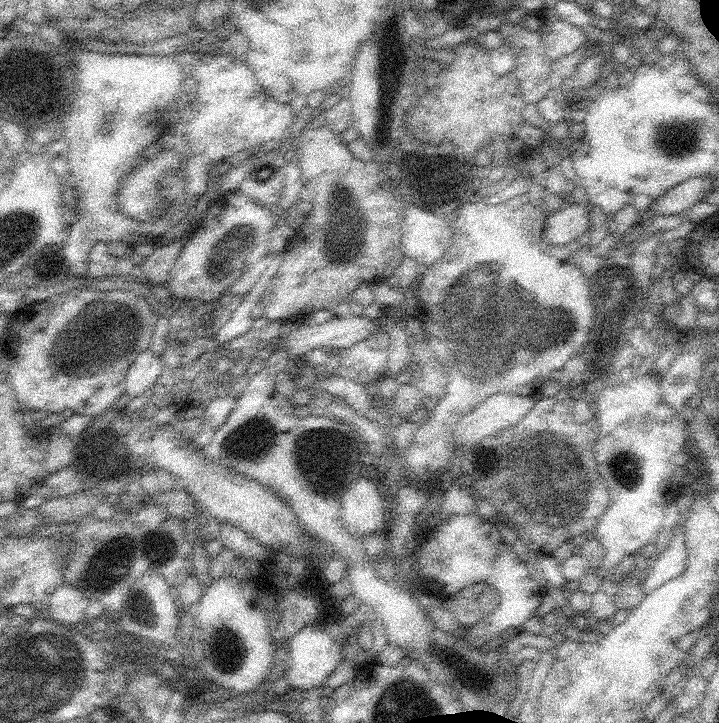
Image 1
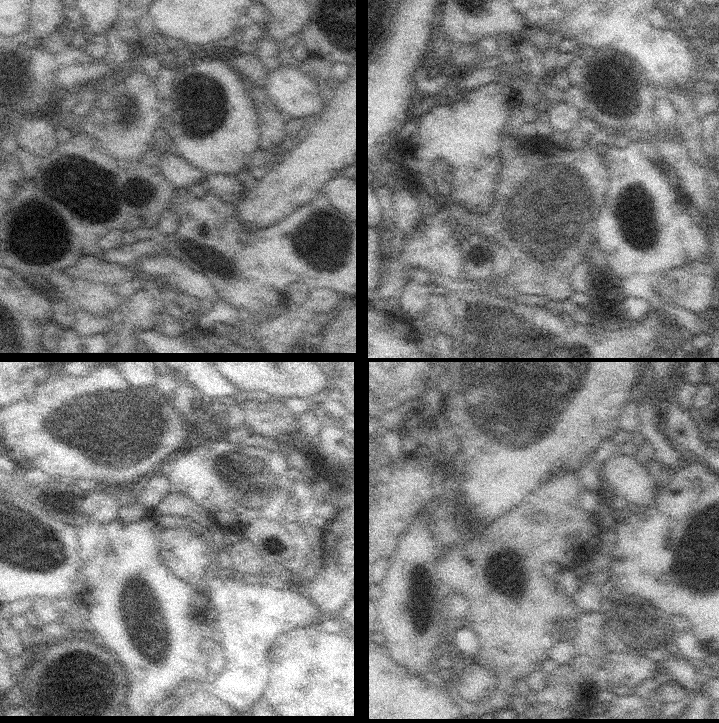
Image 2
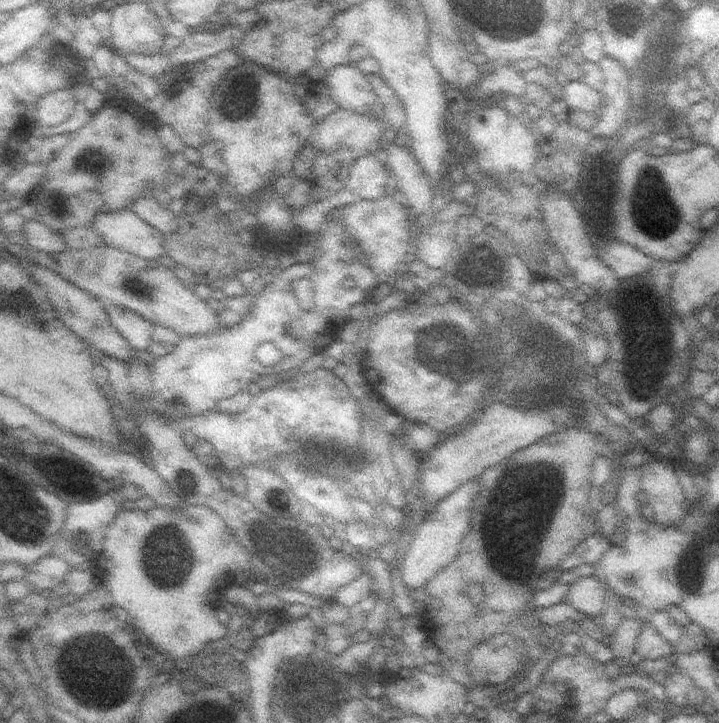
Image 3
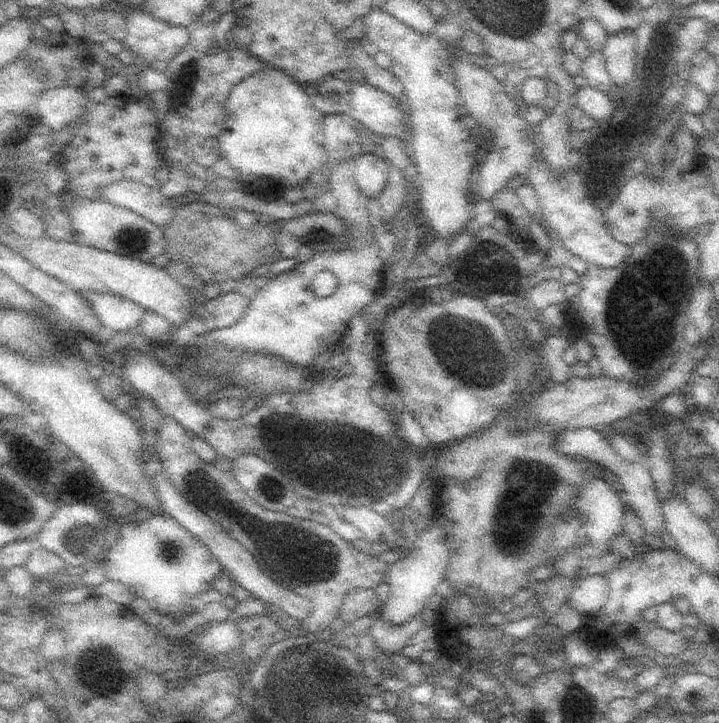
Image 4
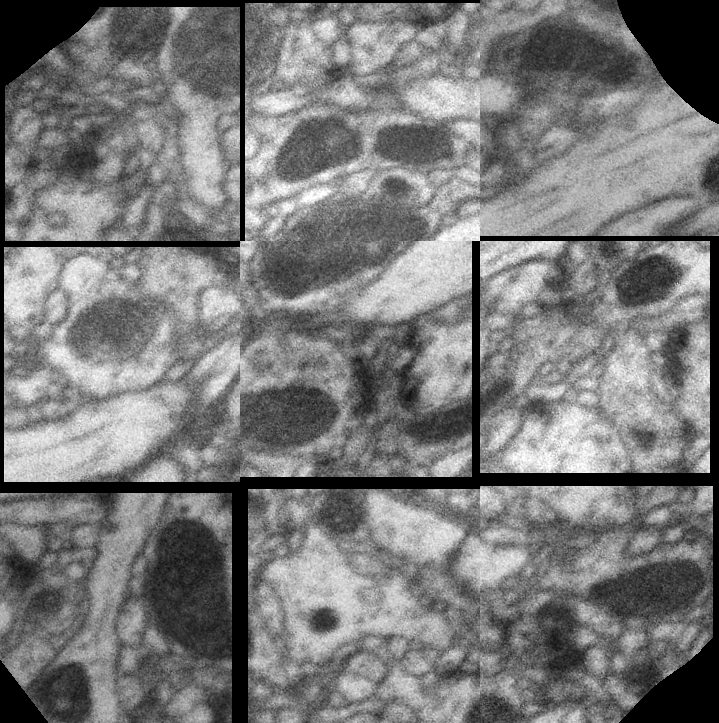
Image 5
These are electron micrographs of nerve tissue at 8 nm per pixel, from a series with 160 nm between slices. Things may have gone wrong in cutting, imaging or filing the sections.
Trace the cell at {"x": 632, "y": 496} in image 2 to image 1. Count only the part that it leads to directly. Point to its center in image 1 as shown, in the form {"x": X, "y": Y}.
{"x": 572, "y": 221}

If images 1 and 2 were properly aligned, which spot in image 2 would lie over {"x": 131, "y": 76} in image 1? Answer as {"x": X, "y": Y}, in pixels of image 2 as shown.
{"x": 168, "y": 675}

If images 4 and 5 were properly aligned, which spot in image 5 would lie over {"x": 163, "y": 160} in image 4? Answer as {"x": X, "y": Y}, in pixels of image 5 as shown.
{"x": 656, "y": 365}

